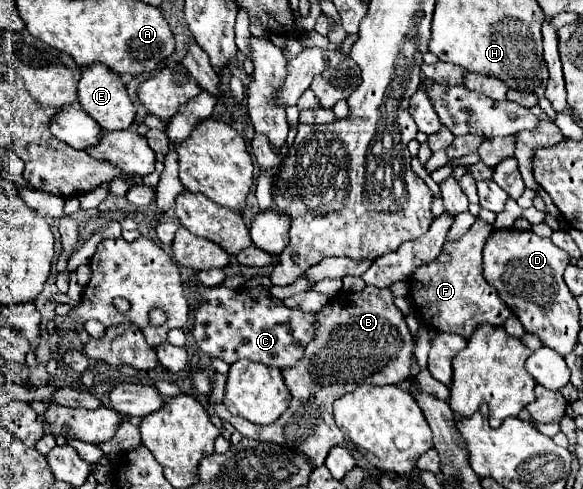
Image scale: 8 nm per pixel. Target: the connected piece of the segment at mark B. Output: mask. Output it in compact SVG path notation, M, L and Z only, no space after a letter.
M365 286L363 292L339 292L335 294L321 312L317 312L315 336L305 346L301 360L295 366L283 368L281 374L291 392L291 404L285 414L273 424L257 426L241 416L229 414L229 410L219 404L215 414L227 420L239 434L253 440L275 442L281 446L293 446L303 454L313 458L313 466L321 466L329 450L343 444L343 434L333 422L333 402L353 392L359 384L387 386L399 384L413 374L413 336L403 320L405 316L395 308L393 294L389 288Z

